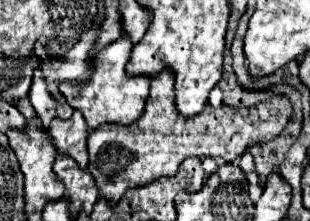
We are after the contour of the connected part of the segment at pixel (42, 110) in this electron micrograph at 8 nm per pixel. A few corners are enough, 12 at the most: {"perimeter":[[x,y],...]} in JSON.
{"perimeter":[[37,68],[29,100],[49,128],[51,118],[69,118],[73,108],[59,104],[47,90],[43,70]]}

